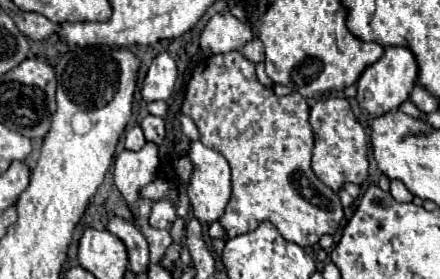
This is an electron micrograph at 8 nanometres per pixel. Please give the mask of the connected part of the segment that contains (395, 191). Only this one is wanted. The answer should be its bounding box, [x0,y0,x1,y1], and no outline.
[390,180,414,202]

